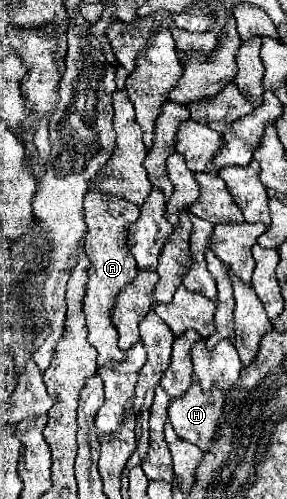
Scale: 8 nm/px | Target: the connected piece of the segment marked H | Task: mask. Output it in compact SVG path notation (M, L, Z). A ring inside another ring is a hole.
M194 381L190 391L182 399L172 399L168 407L168 417L180 439L200 447L208 453L216 441L218 419L222 415L224 395L218 387L212 387L210 397Z

